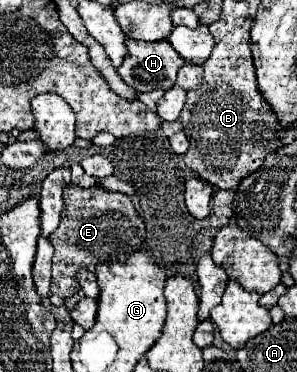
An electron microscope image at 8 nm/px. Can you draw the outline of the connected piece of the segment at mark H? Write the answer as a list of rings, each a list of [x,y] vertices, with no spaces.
[[[128,38],[126,46],[128,54],[122,68],[118,68],[118,74],[130,88],[140,94],[156,88],[168,90],[176,84],[176,72],[184,60],[174,52],[168,40],[138,42]]]

